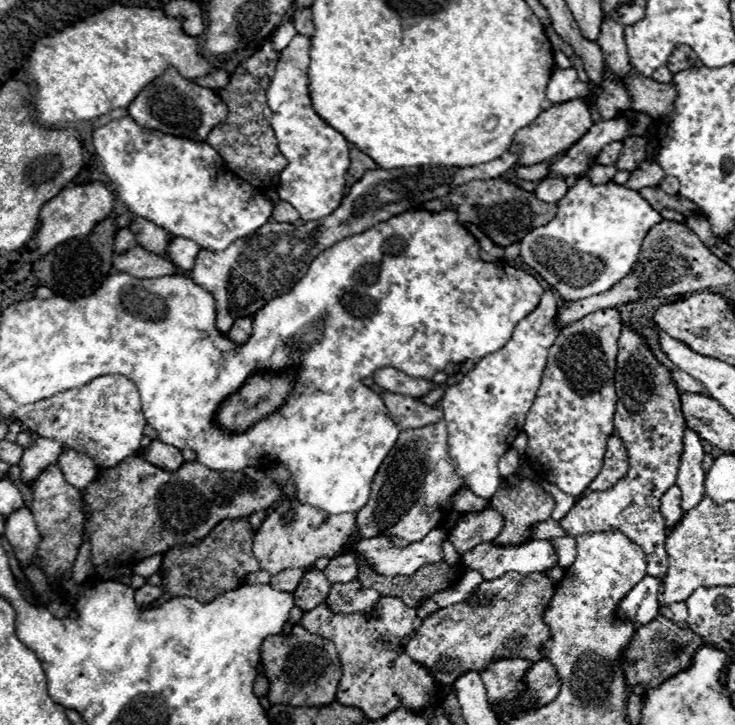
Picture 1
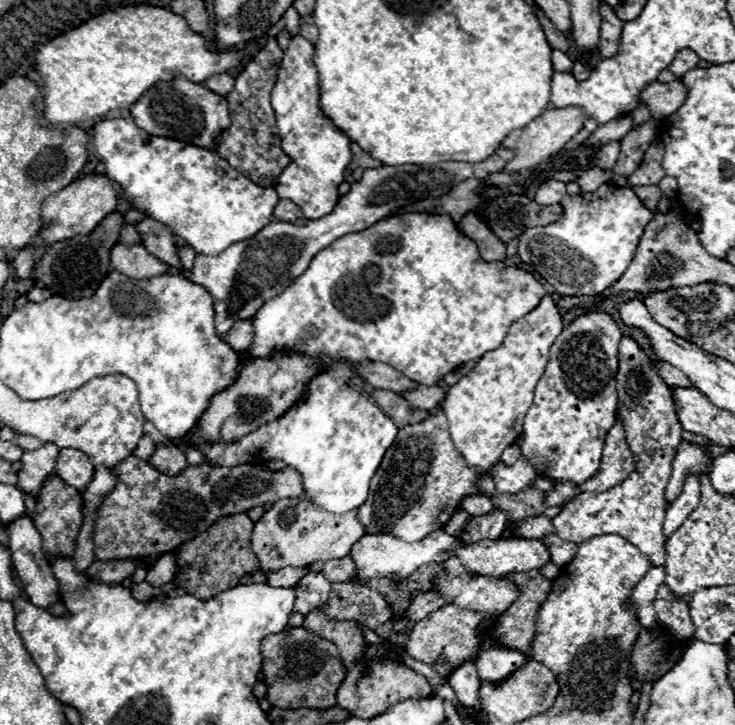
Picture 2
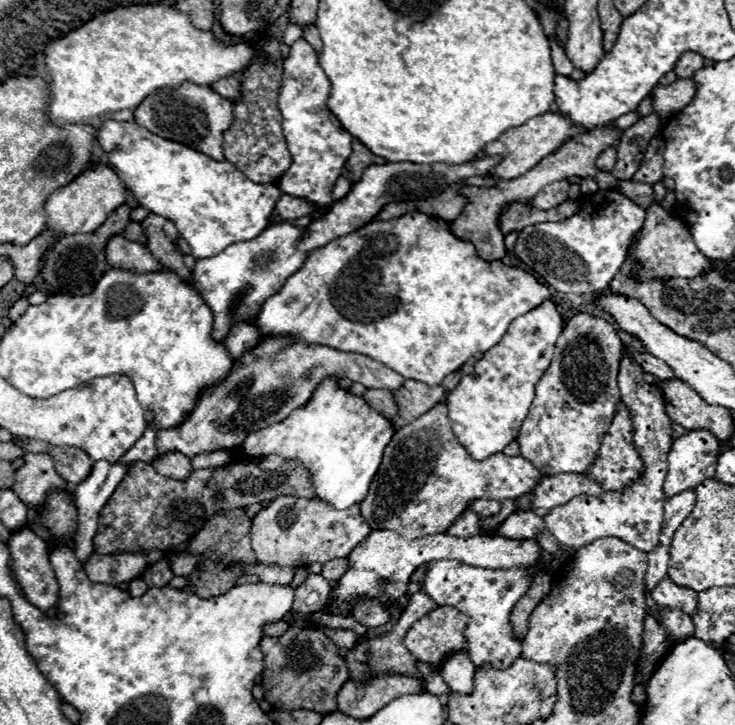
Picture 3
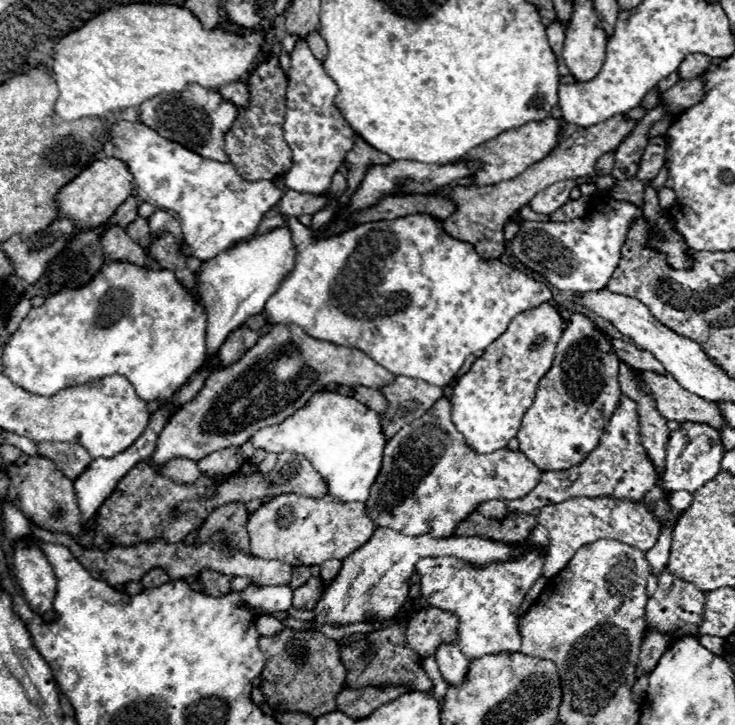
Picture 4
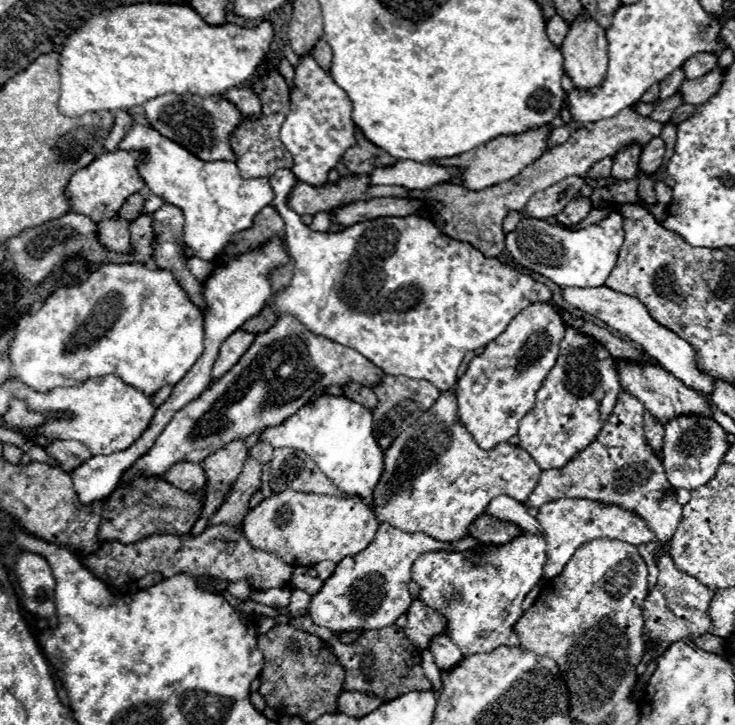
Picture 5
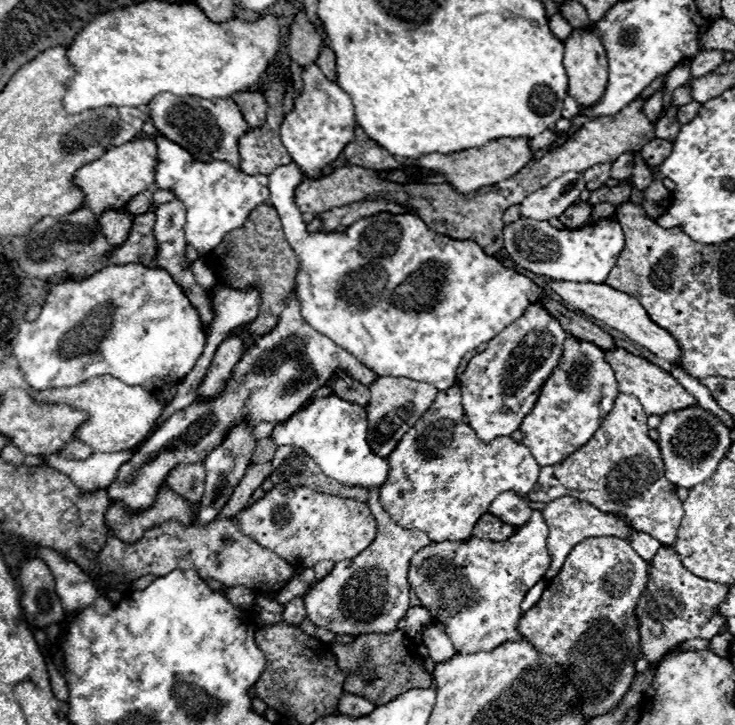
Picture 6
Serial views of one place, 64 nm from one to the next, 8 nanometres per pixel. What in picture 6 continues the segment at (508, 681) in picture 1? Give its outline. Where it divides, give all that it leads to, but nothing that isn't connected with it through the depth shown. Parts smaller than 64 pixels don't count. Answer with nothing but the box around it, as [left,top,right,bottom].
[408,510,550,654]

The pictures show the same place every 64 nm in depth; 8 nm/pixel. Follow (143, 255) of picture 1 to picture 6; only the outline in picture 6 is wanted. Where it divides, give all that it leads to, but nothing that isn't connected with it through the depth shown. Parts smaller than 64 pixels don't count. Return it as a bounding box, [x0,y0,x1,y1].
[100,208,132,246]

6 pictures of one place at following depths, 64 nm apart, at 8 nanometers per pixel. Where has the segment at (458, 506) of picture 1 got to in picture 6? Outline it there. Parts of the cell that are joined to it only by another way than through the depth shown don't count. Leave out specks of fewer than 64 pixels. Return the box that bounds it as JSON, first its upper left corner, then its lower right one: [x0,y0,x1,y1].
[488,490,532,526]

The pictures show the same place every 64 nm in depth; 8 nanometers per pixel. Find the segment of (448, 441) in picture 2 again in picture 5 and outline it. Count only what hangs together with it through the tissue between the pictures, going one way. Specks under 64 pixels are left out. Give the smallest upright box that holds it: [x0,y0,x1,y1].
[374,390,540,542]

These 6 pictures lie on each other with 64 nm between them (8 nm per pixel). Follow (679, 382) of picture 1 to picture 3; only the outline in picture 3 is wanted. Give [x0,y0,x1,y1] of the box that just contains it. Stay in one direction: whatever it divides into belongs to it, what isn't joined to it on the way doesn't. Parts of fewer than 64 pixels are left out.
[628,348,676,380]

